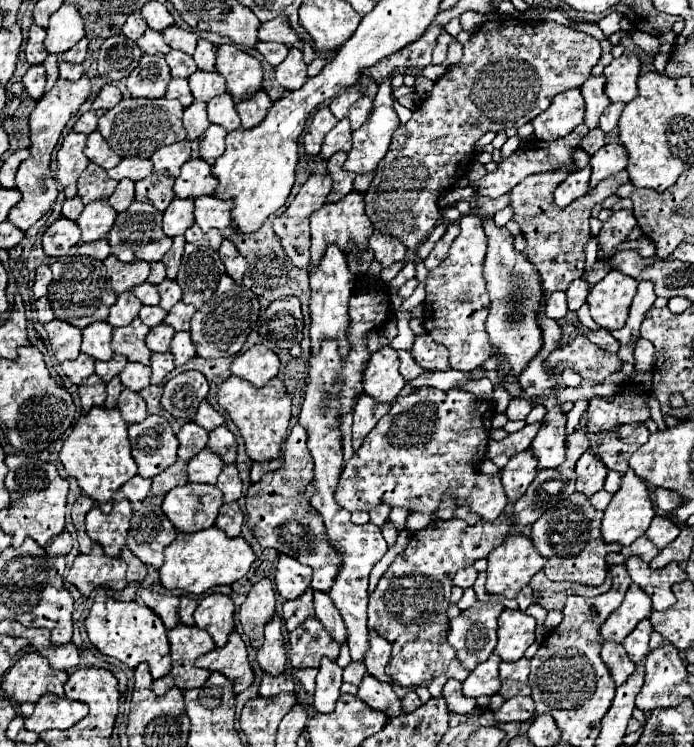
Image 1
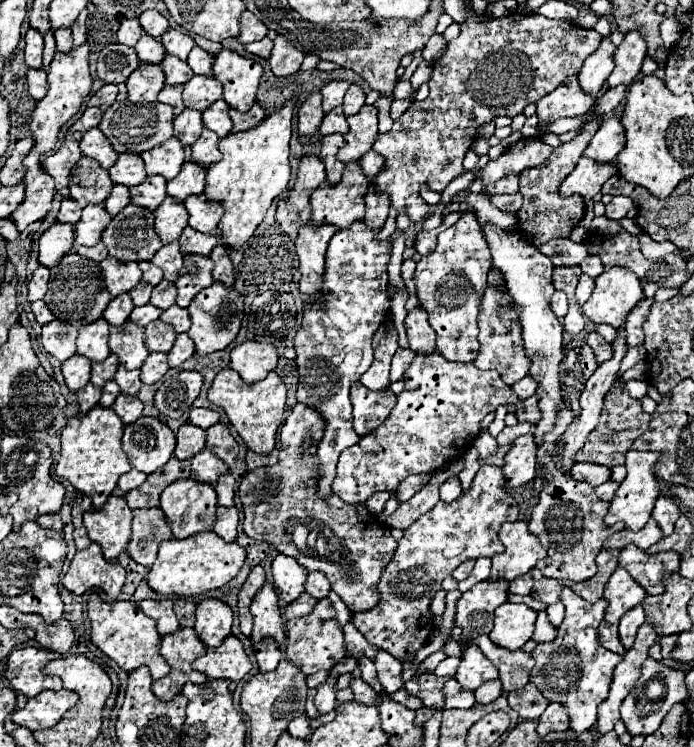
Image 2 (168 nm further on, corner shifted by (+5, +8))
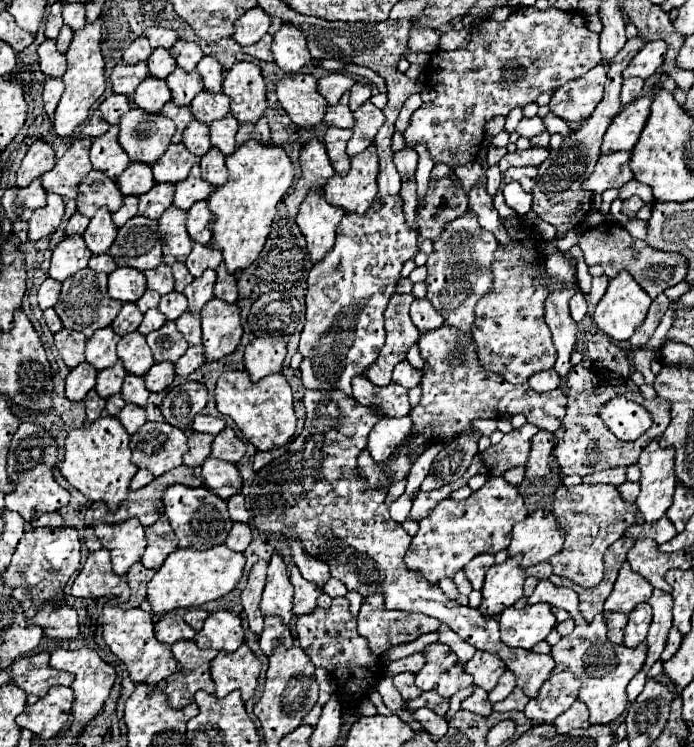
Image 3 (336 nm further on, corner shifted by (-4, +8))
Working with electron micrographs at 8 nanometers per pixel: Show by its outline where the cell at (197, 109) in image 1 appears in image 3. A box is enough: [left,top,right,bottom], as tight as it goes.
[182,120,212,156]

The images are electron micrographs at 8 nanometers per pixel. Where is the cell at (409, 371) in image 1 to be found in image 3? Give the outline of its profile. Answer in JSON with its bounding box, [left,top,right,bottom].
[392,362,420,388]

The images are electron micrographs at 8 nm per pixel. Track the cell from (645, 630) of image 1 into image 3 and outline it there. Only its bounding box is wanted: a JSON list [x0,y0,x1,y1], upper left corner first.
[624,604,652,648]

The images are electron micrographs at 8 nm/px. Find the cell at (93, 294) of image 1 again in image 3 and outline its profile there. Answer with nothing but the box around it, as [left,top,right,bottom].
[54,268,122,338]

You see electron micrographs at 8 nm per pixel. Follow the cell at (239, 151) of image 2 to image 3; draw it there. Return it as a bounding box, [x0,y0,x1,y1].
[208,140,294,274]

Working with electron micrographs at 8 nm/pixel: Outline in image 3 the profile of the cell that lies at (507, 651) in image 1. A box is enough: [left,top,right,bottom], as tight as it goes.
[500,604,556,648]

